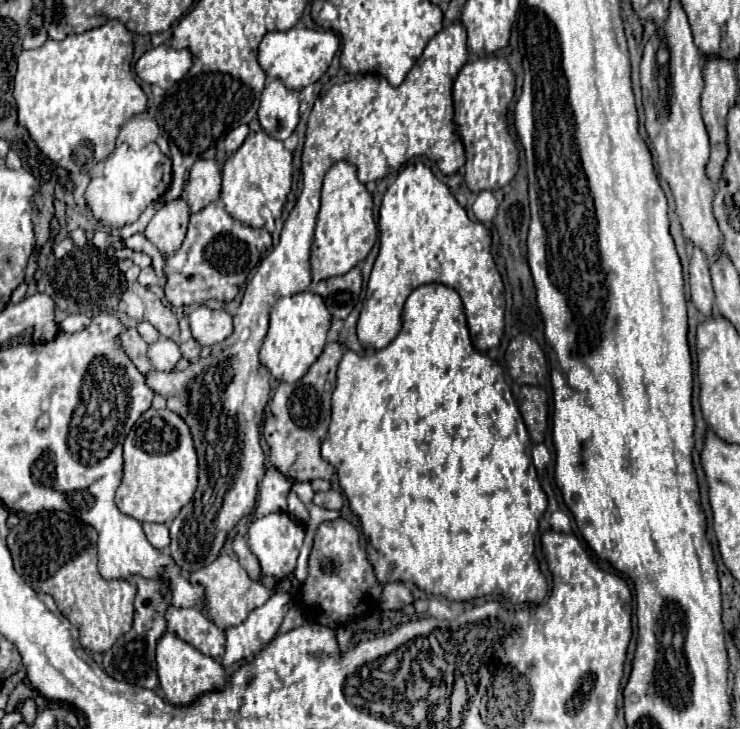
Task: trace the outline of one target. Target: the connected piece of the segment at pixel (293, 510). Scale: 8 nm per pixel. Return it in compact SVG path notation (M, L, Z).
M290 491L290 493L288 493L288 513L290 513L298 523L302 523L304 527L308 527L310 513L308 513L306 505L296 497L296 493L294 493L294 491Z

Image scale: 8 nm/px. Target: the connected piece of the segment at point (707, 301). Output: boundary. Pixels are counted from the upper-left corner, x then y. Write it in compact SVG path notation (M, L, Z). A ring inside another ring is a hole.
M694 249L690 259L690 295L692 295L692 303L704 317L716 315L710 263L706 261L704 253L700 253L700 249Z

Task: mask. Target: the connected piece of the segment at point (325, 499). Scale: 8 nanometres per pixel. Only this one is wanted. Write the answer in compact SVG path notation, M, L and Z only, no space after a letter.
M330 489L328 493L316 493L316 495L314 495L314 505L324 507L324 509L342 509L344 499L342 499L340 491Z

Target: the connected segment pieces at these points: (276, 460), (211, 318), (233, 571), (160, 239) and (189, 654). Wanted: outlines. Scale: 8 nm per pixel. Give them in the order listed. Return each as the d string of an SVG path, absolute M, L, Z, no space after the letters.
M328 343L308 373L298 383L280 383L270 401L272 415L264 421L264 439L270 445L270 463L292 483L330 479L334 475L334 467L320 457L320 443L330 425L330 397L336 387L336 369L342 355L344 349L340 343Z
M200 305L196 311L190 313L190 331L200 345L216 345L232 335L232 315L224 309L212 311Z
M220 555L212 565L196 571L190 575L190 581L200 583L206 589L206 605L204 611L208 619L212 619L220 629L228 629L234 625L240 625L246 621L252 609L264 605L268 597L272 595L270 589L266 589L262 583L256 583L248 577L246 569L240 565L238 557L234 555Z
M186 197L164 203L152 221L148 223L144 235L162 251L162 255L172 255L184 241L190 219L190 207Z
M168 631L158 641L156 663L158 663L160 691L176 707L186 707L186 705L194 703L204 693L222 691L226 687L226 681L228 681L228 675L218 661L202 655L198 649L192 649L192 645L180 641L174 633L168 633Z

